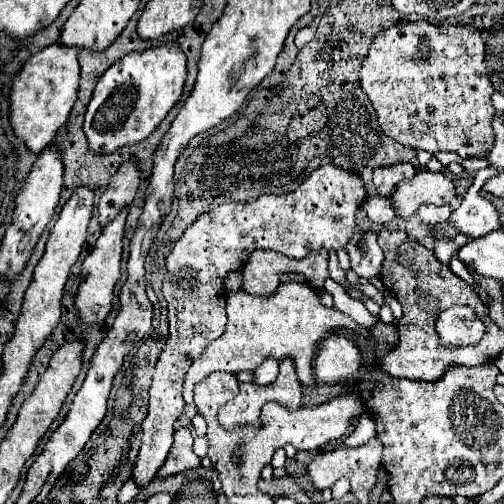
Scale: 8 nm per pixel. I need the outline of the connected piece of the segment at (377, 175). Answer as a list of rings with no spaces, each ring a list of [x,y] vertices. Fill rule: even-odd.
[[[408,162],[386,166],[386,168],[374,168],[374,188],[380,196],[388,196],[388,190],[394,188],[398,180],[404,178],[414,178],[416,168]]]

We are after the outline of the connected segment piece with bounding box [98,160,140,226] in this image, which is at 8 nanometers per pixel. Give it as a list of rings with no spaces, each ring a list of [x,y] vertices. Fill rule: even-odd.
[[[136,160],[122,162],[122,166],[118,168],[118,172],[114,174],[112,182],[108,184],[98,202],[100,226],[106,226],[114,214],[118,216],[120,208],[132,204],[138,186],[140,186],[140,168]]]

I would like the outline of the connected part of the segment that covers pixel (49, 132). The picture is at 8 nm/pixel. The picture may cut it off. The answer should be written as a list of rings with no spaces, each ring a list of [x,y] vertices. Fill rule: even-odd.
[[[54,42],[30,56],[30,60],[22,66],[20,74],[12,84],[10,96],[10,124],[16,136],[38,154],[46,144],[50,144],[58,132],[58,128],[68,120],[70,110],[78,98],[80,88],[80,64],[78,64],[78,48],[64,46]]]

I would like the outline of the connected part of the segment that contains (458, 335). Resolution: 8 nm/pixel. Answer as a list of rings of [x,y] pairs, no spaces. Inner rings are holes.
[[[454,306],[444,310],[436,320],[436,332],[448,348],[456,348],[460,344],[472,344],[482,338],[484,324],[474,314],[472,308]]]

